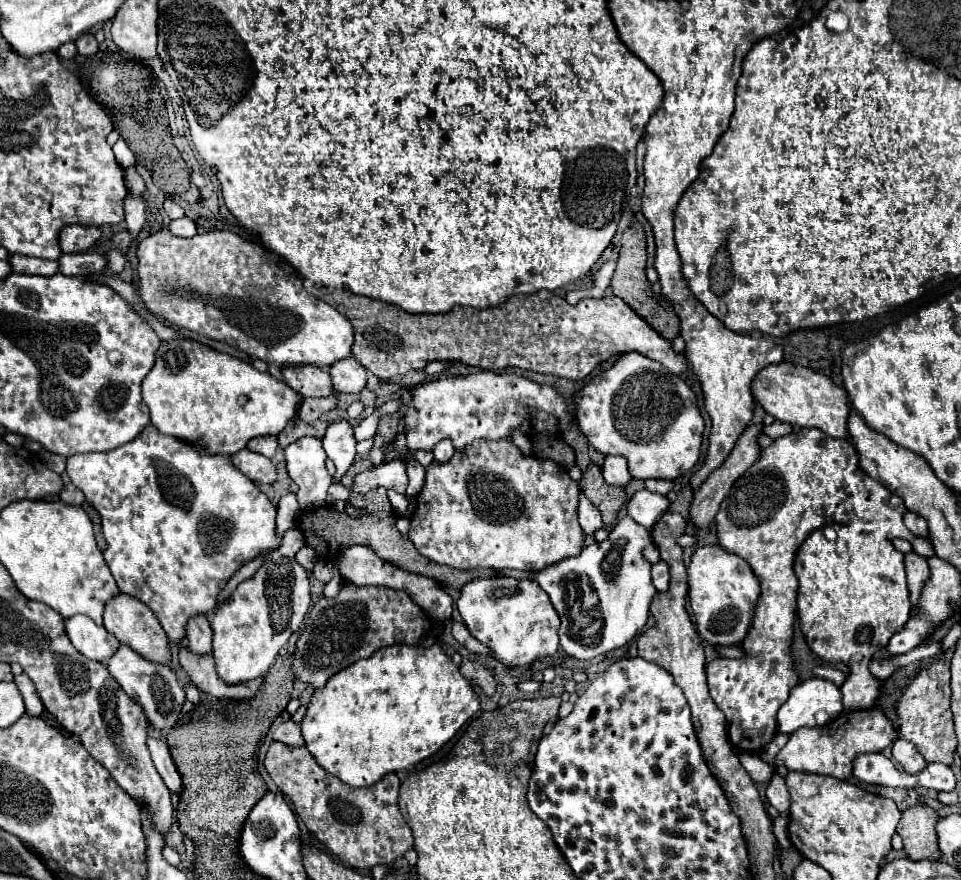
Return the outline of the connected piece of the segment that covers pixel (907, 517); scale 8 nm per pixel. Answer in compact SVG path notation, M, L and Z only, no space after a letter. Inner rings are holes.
M906 511L904 513L904 525L914 533L914 535L928 535L928 523L920 515Z

